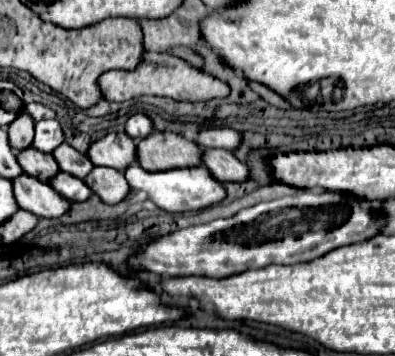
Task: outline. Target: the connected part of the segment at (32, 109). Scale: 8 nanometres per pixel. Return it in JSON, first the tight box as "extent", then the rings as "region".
{"extent":[26,102,56,122],"region":[[[32,102],[32,104],[26,104],[26,112],[38,122],[38,120],[44,120],[44,118],[56,118],[56,112],[50,110],[48,106],[44,104],[38,104],[38,102]]]}

